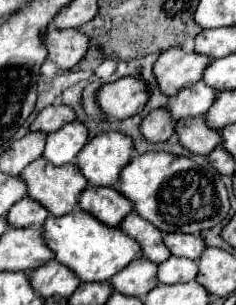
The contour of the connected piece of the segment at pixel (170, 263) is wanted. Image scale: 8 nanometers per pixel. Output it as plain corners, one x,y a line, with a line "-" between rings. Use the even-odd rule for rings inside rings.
170,256
162,264
158,264
158,284
178,284
190,282
198,274
198,264
188,258

